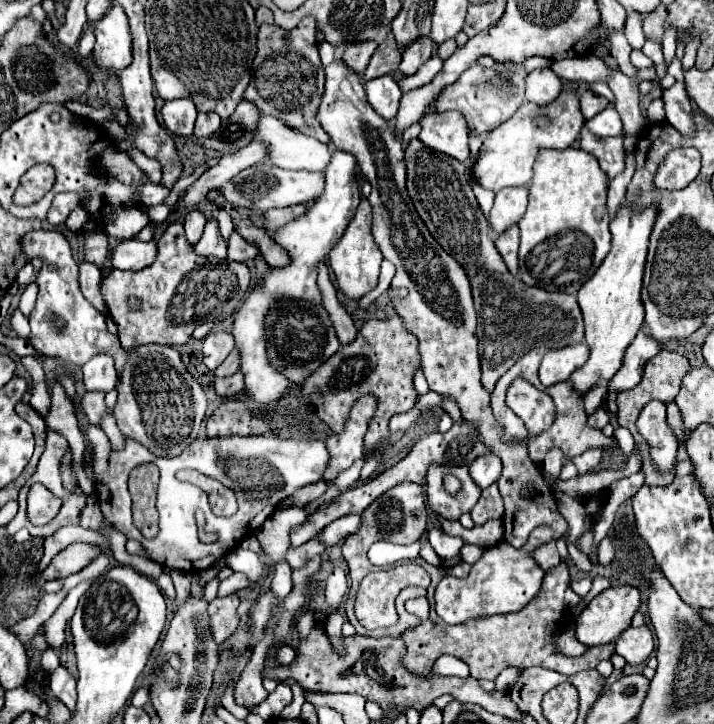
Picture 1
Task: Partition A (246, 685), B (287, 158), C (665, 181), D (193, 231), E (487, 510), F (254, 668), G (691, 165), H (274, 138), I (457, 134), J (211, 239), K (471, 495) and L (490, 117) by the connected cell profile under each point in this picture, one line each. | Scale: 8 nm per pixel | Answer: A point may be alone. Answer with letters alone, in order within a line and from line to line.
A F
B H
C G
D
E
I
J
K
L

